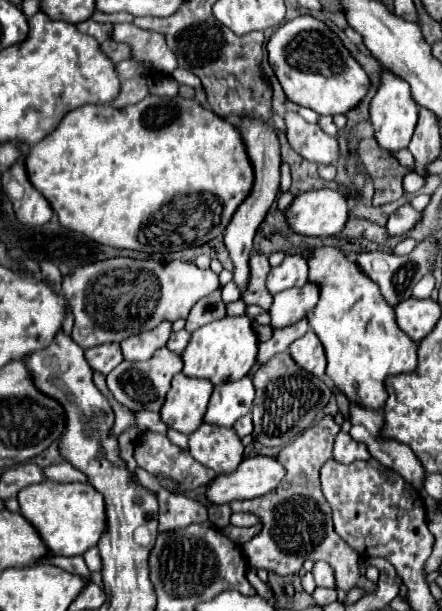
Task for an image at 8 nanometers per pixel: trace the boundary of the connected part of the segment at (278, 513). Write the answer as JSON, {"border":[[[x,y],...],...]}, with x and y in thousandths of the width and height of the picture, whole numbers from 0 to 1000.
{"border":[[[733,678],[706,700],[683,707],[665,723],[643,730],[624,753],[643,759],[647,779],[643,786],[606,809],[570,815],[570,818],[529,818],[520,822],[525,838],[570,838],[584,841],[597,864],[575,884],[552,890],[552,907],[561,923],[575,930],[620,933],[633,943],[674,939],[688,917],[733,917],[756,930],[760,962],[774,969],[792,969],[796,962],[824,966],[824,972],[851,969],[851,956],[828,949],[828,943],[810,930],[810,907],[778,890],[778,884],[756,871],[751,838],[742,822],[724,802],[724,763],[733,753],[751,750],[751,723],[769,707],[769,697],[756,691],[747,678]]]}

